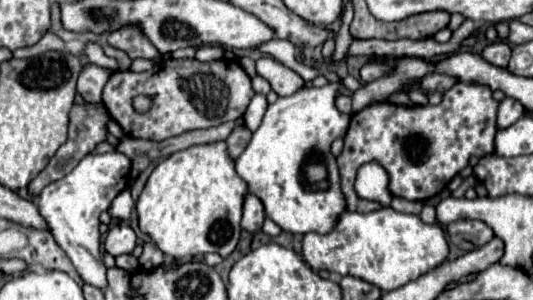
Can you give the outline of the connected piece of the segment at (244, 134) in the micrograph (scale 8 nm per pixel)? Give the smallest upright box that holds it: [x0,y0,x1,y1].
[226,124,252,160]

